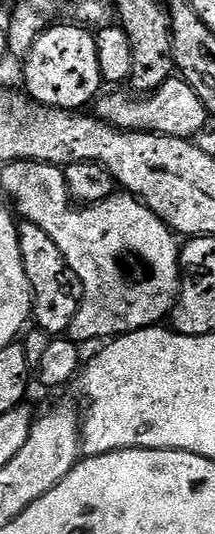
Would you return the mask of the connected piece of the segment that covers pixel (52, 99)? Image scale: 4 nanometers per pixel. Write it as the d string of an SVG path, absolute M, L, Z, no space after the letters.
M82 24L58 25L51 25L44 31L25 56L25 93L39 106L53 106L55 110L78 112L89 107L99 97L104 86L100 76L100 56L97 55L96 37Z

